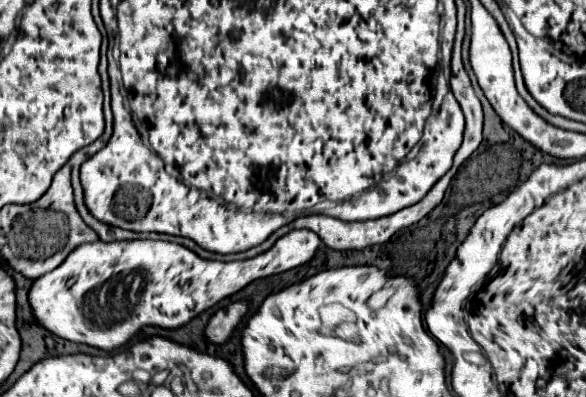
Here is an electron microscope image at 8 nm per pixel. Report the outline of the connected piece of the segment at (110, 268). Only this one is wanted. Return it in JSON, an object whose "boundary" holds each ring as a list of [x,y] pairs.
{"boundary":[[[292,230],[276,244],[242,262],[204,260],[192,250],[160,240],[114,240],[78,246],[58,268],[34,280],[30,304],[36,320],[52,334],[100,350],[126,344],[140,328],[178,328],[222,298],[258,278],[286,272],[310,262],[322,246],[320,236]]]}

